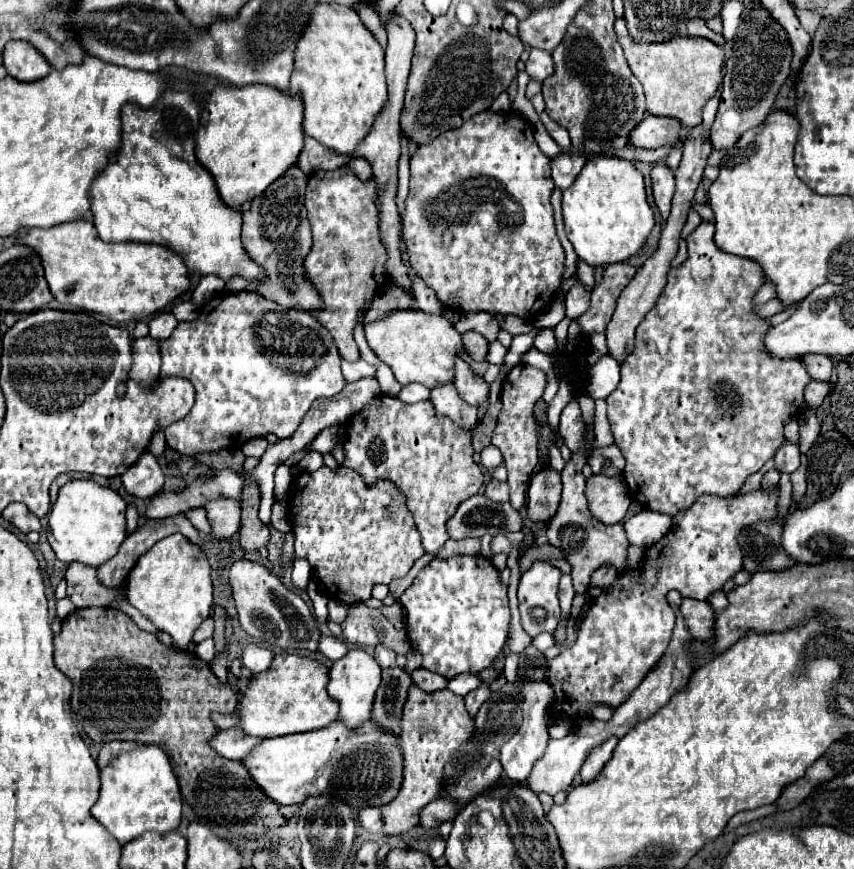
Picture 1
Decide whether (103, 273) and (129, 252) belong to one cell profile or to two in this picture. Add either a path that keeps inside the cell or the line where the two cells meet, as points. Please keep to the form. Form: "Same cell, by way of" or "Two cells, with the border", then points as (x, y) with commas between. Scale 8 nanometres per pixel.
Same cell, by way of (115, 258)

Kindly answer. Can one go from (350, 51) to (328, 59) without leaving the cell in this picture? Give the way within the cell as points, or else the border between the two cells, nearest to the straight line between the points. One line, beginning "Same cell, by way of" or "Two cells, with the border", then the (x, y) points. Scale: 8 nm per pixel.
Same cell, by way of (341, 57)

